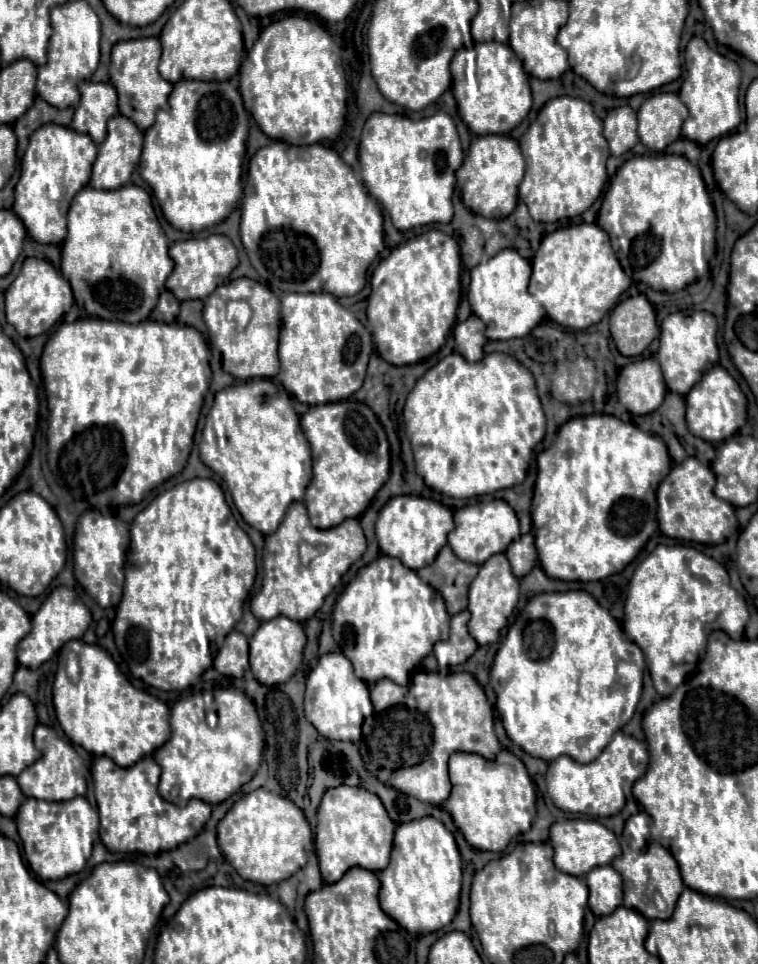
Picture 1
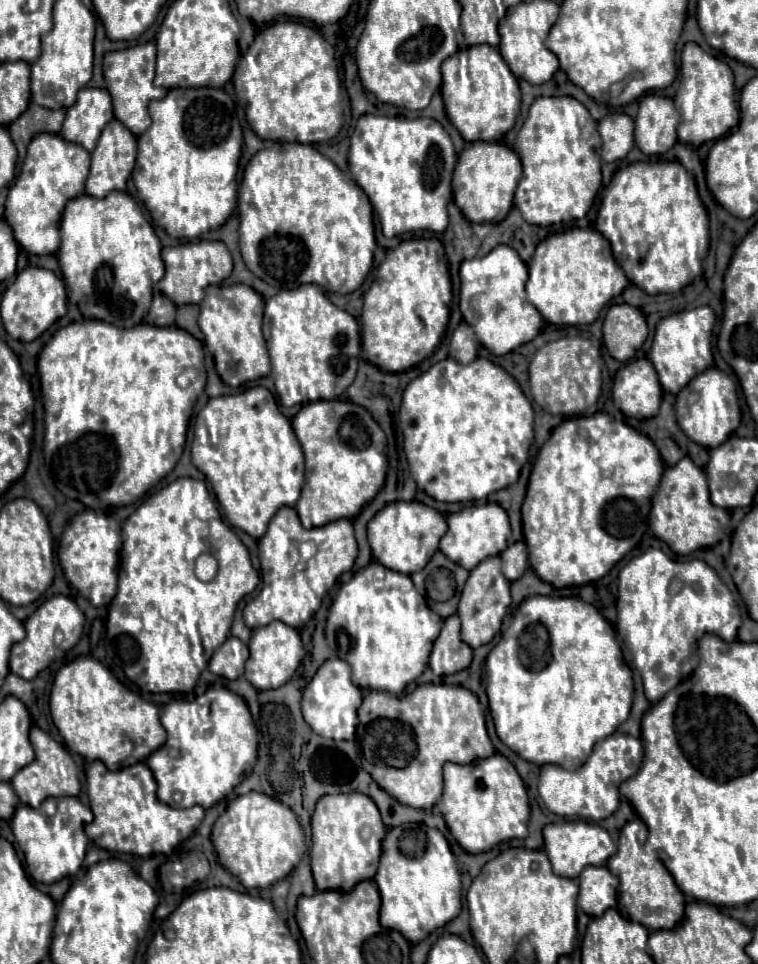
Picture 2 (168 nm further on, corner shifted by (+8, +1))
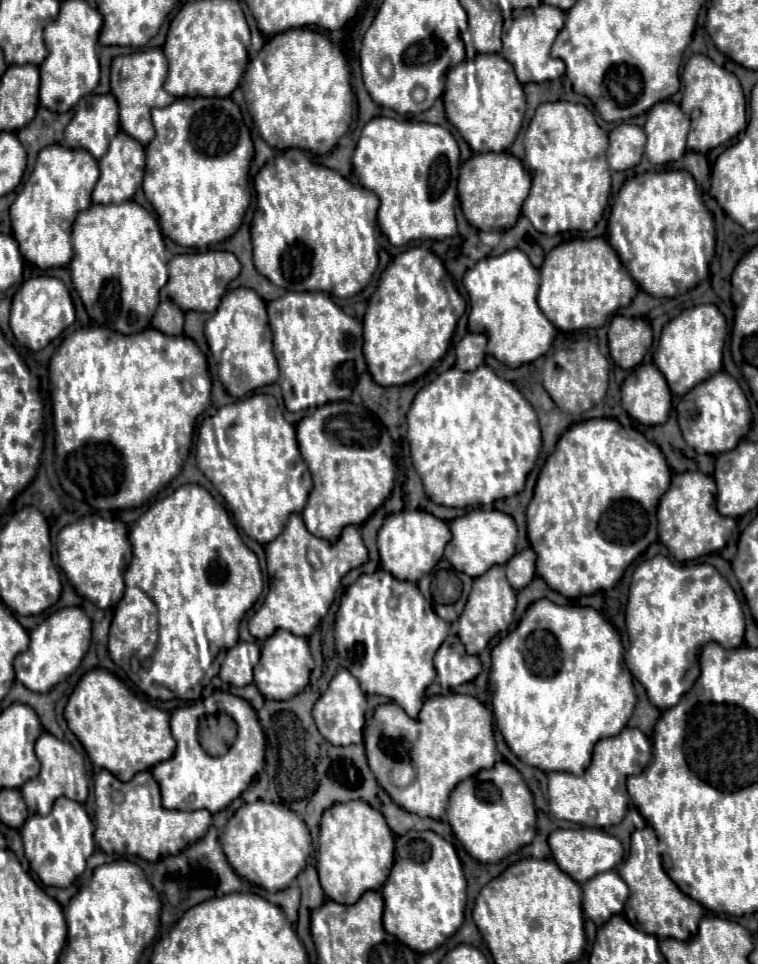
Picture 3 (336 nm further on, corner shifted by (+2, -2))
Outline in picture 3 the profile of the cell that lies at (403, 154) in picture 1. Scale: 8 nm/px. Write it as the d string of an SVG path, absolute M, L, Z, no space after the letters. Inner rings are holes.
M374 117L368 121L360 133L360 141L352 157L354 175L364 189L370 189L380 199L378 225L388 241L396 247L406 245L414 239L446 239L456 235L454 205L458 199L456 181L460 167L460 151L452 133L442 125L432 125L426 121L396 121L388 117Z

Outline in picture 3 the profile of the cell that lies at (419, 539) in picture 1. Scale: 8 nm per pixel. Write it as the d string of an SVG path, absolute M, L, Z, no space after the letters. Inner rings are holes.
M404 509L400 513L392 513L386 517L382 529L378 531L378 551L380 565L400 581L416 583L426 573L434 569L434 565L442 559L444 547L450 541L450 527L446 521L434 517L428 511L410 511Z

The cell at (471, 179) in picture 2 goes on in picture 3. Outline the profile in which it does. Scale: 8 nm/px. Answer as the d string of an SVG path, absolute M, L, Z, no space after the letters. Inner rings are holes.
M476 153L460 169L458 195L462 213L468 223L480 231L504 231L510 229L520 217L522 201L530 191L530 175L522 161L512 153Z

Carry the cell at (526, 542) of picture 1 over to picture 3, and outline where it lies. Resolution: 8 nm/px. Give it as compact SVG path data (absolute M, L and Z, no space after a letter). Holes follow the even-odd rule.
M524 549L516 553L508 563L506 563L506 577L514 589L524 589L536 575L536 553L532 549Z

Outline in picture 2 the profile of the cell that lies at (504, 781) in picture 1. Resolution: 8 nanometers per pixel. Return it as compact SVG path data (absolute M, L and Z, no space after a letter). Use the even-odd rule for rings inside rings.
M492 754L468 766L448 762L444 766L444 794L438 810L450 834L454 834L458 844L470 854L488 852L500 842L528 836L528 794L514 764L502 754Z

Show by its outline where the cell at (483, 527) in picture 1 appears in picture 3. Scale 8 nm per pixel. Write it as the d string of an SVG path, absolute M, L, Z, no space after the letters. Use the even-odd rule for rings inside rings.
M474 509L454 521L450 521L452 541L446 545L444 557L454 565L454 569L470 575L480 577L486 569L494 565L504 565L516 553L516 523L510 515L502 511L486 511Z

